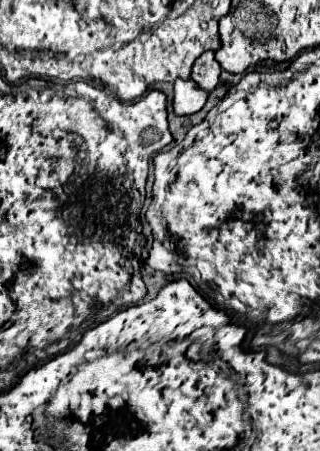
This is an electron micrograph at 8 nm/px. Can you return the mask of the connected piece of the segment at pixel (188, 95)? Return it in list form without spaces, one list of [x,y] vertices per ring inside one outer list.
[[[175,80],[173,92],[173,112],[177,116],[191,116],[205,106],[207,94],[191,84],[191,80]]]

